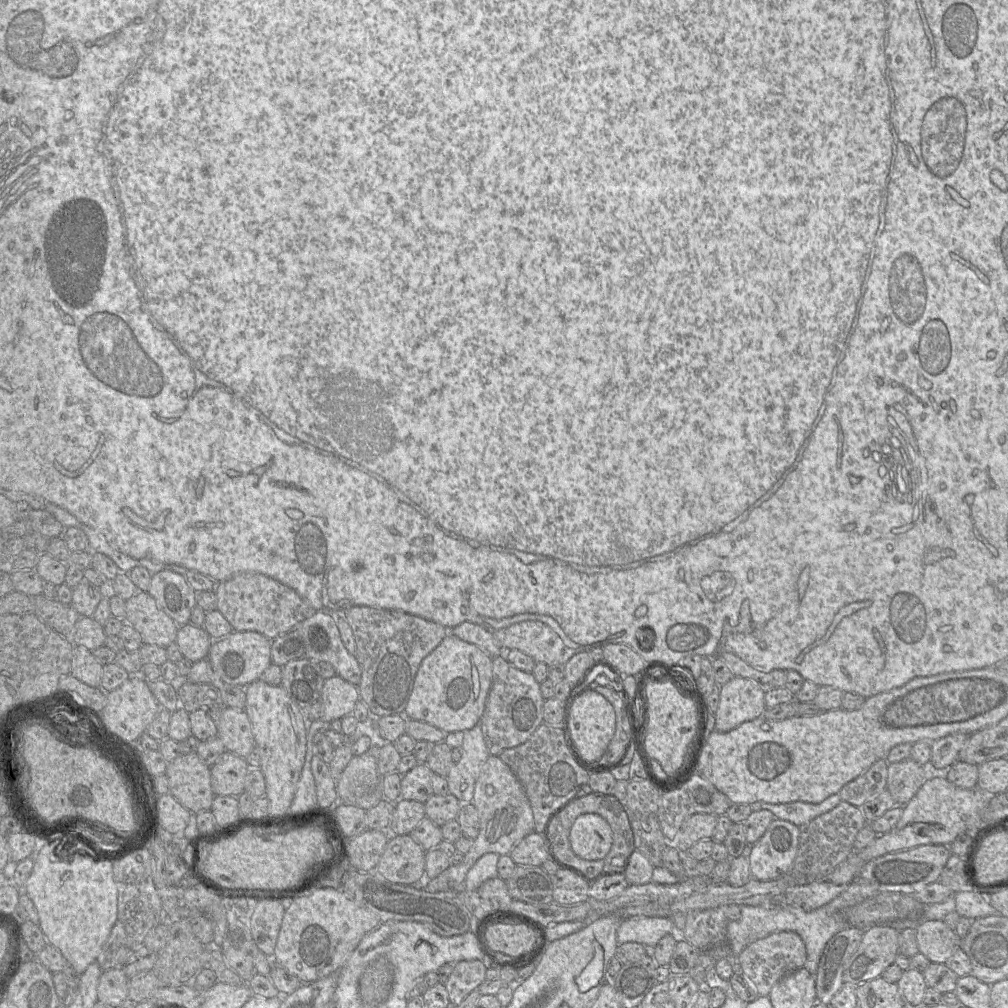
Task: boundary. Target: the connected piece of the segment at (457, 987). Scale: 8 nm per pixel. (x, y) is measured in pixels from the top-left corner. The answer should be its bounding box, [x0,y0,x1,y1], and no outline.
[444,960,487,1006]

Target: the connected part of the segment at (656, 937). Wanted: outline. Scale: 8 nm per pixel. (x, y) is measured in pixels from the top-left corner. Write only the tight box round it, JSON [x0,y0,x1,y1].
[616,916,673,949]

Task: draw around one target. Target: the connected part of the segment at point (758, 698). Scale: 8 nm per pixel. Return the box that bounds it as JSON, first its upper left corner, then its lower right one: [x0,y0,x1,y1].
[715,676,767,732]

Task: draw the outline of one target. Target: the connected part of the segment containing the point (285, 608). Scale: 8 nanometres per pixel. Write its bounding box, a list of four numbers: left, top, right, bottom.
[216,573,315,640]

